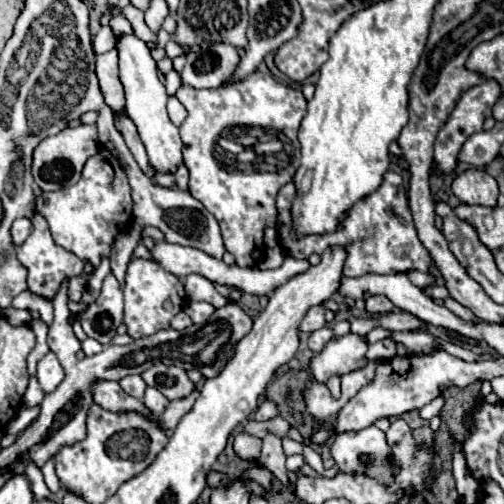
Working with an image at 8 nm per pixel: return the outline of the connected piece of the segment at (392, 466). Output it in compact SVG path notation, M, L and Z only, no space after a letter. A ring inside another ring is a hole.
M369 426L359 432L345 432L345 434L335 436L333 460L345 474L363 474L377 480L383 486L391 484L399 472L397 462L391 458L391 446L387 444L385 432L381 432L377 426Z

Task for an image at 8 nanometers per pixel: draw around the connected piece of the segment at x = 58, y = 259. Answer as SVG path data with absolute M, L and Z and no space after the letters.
M33 214L33 232L29 234L29 238L21 244L19 252L17 252L17 258L21 260L21 264L29 270L29 278L27 278L27 284L29 284L29 290L43 296L43 298L53 298L57 294L57 286L61 286L61 278L69 278L69 276L79 276L79 258L61 248L51 232L49 232L49 226L47 226L47 220L41 216L41 214Z

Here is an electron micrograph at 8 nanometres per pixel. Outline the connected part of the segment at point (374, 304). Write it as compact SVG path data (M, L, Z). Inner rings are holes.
M371 296L371 298L365 300L365 308L371 314L387 314L387 312L393 310L393 304L385 296Z

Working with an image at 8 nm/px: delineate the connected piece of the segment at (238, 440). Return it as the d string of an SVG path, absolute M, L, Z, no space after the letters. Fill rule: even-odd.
M241 432L235 436L233 440L233 452L245 460L245 462L257 462L259 458L259 452L261 452L261 440L253 434L247 434L247 432Z

